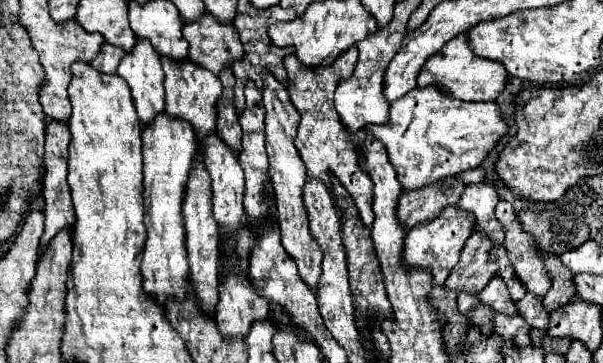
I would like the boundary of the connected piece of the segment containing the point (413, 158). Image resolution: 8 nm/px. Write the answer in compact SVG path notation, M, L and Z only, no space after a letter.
M430 85L426 89L416 87L394 101L390 105L388 123L368 125L366 129L358 131L356 137L360 141L366 137L382 141L402 189L418 191L438 183L444 177L478 167L506 131L508 127L500 119L500 109L496 103L454 101L454 97L442 95L436 87Z

